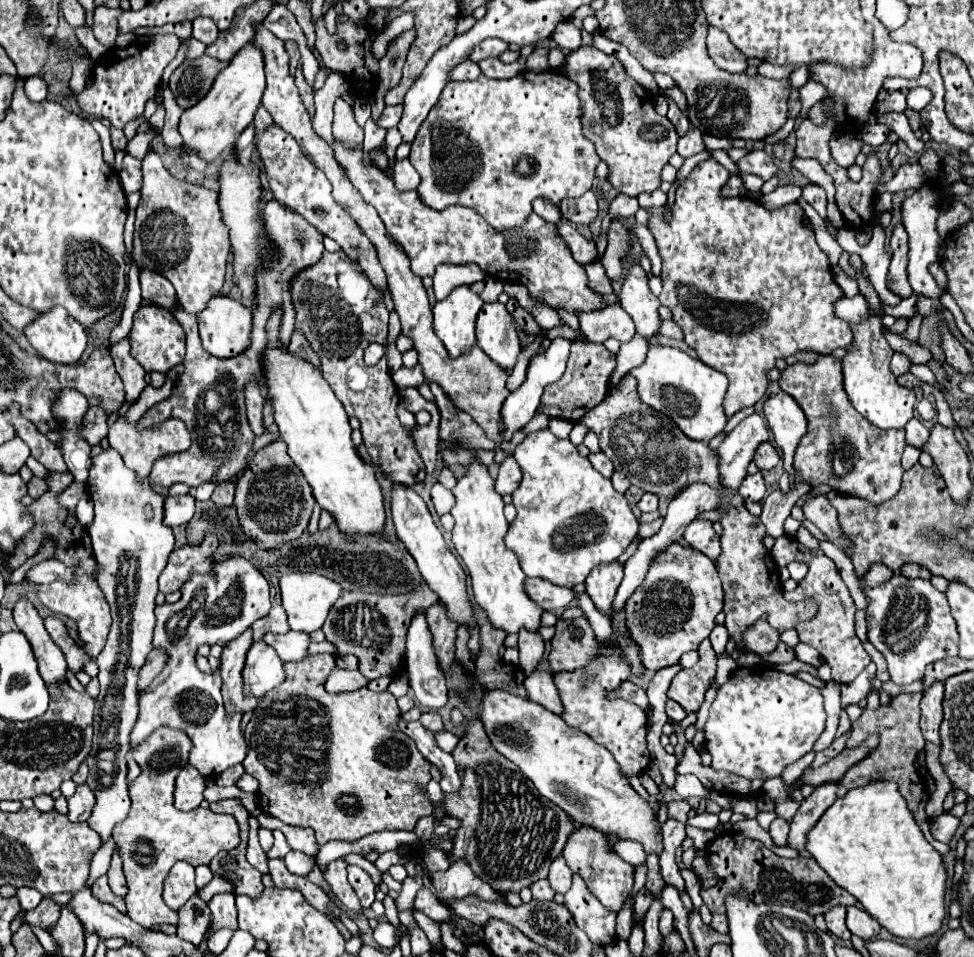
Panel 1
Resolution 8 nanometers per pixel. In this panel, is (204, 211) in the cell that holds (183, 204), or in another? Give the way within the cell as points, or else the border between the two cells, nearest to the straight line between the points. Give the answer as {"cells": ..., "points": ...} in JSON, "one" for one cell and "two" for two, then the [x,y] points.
{"cells":"one","points":[[193,207]]}

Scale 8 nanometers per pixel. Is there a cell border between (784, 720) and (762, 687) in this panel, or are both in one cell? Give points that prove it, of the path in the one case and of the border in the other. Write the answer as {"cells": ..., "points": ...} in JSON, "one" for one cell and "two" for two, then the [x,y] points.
{"cells":"one","points":[[773,702]]}

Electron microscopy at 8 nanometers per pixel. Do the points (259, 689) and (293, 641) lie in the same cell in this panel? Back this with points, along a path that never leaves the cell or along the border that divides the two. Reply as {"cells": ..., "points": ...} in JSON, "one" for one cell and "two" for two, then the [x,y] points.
{"cells":"two","points":[[262,639],[270,647],[273,647],[277,651],[277,654],[284,660],[284,663]]}

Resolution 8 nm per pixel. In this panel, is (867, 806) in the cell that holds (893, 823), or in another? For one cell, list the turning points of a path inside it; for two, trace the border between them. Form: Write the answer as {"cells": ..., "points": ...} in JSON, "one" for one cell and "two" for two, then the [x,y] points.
{"cells":"one","points":[[873,824]]}

